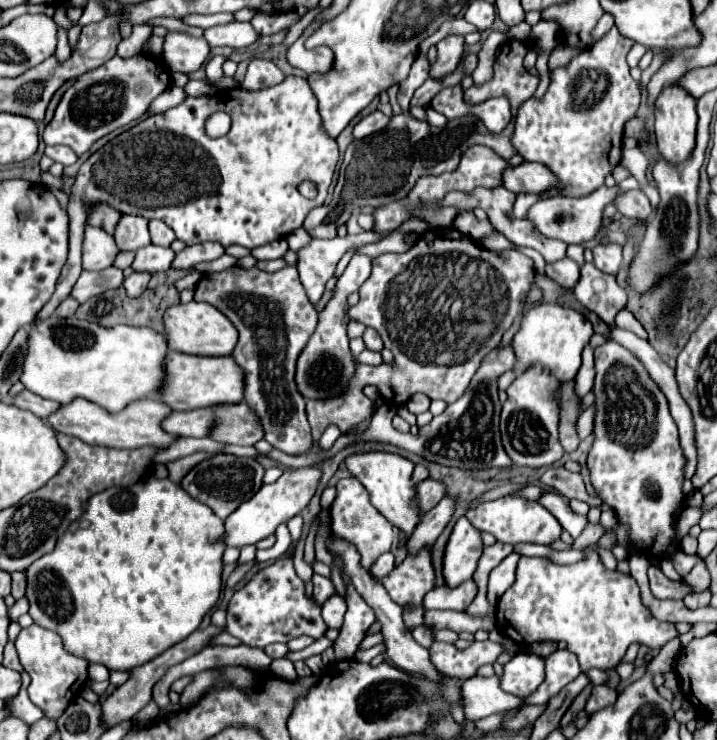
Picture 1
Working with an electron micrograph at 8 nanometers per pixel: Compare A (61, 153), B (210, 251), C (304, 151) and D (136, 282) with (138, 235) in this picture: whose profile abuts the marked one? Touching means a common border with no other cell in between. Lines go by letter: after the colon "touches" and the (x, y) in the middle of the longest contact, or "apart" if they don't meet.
A: apart
B: apart
C: touches (136, 215)
D: apart

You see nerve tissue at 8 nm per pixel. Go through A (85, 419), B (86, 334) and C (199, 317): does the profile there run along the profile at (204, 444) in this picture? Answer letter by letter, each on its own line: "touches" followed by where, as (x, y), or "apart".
A: touches (170, 444)
B: apart
C: apart

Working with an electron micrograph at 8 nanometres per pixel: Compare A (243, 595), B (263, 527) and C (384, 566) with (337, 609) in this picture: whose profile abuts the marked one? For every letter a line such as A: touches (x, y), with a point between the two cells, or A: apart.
A: touches (323, 618)
B: apart
C: apart

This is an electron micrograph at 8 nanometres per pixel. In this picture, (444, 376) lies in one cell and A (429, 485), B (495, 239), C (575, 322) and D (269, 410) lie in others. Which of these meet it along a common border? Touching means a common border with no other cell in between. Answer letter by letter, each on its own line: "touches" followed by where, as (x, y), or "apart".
A: apart
B: touches (494, 250)
C: touches (552, 302)
D: touches (307, 421)

